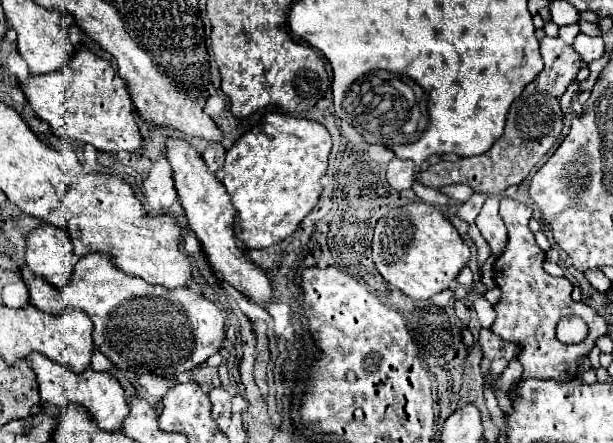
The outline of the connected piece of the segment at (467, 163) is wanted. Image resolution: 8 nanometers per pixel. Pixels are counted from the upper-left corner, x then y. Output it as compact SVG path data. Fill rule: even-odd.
M543 38L541 42L541 56L545 60L545 68L539 72L539 76L521 92L521 96L511 104L507 114L507 124L503 136L493 144L493 148L487 154L473 156L473 158L459 158L457 162L439 162L435 166L429 166L425 172L419 174L419 182L431 188L439 188L443 184L451 182L463 182L471 186L475 192L497 196L505 192L513 184L521 184L525 176L537 166L537 162L549 152L553 142L557 140L555 126L561 124L561 108L559 98L575 80L581 60L579 54L565 44L561 38ZM545 100L545 106L541 104Z

